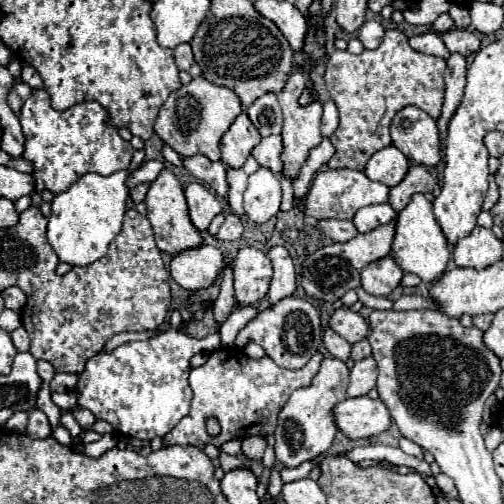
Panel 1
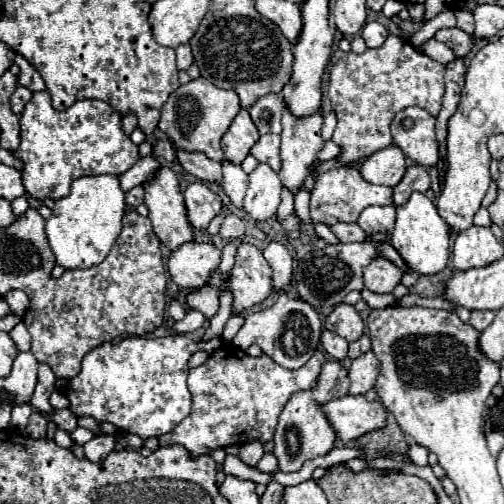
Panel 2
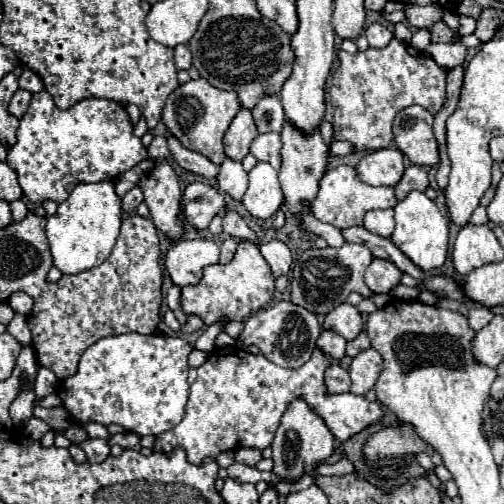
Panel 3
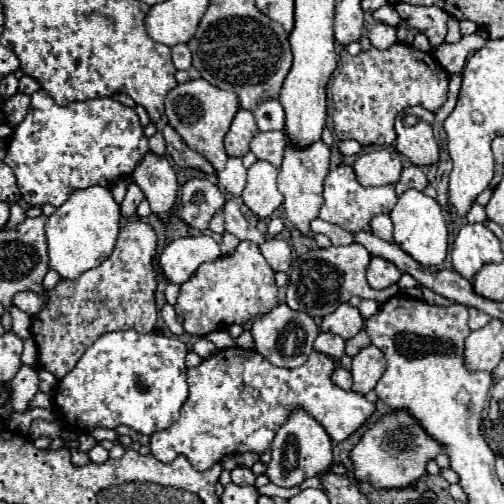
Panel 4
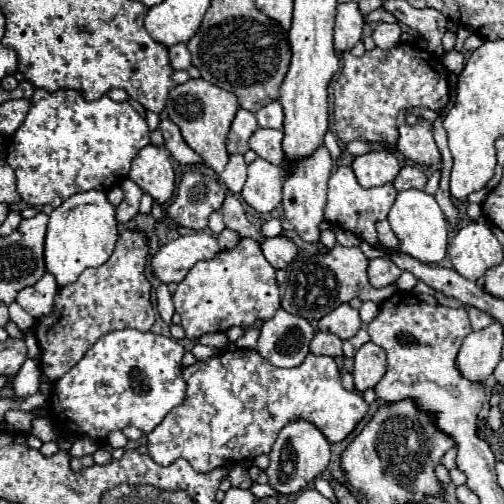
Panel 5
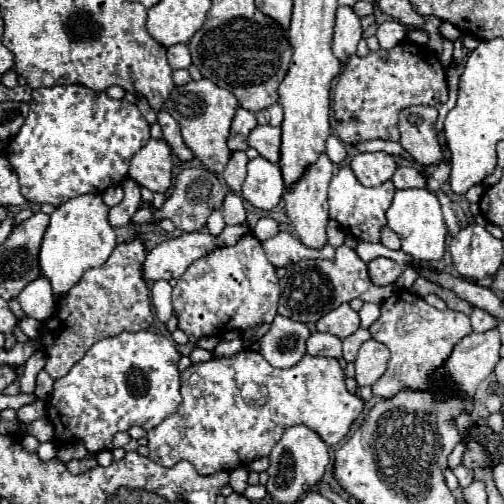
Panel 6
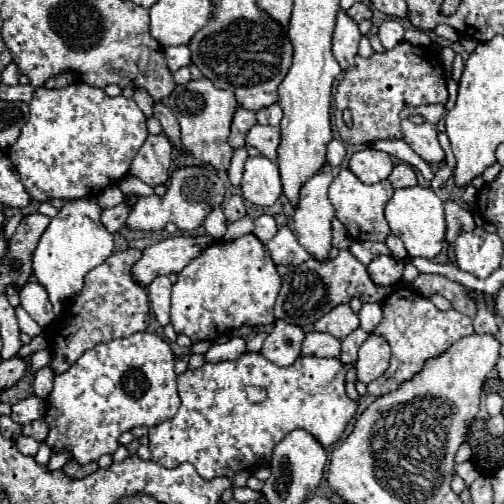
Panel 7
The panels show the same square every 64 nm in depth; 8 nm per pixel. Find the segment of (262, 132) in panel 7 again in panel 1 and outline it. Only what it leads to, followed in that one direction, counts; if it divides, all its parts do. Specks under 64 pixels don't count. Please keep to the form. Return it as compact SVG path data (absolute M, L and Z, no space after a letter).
M266 136L260 140L260 144L252 150L252 156L258 160L260 166L270 168L274 174L282 172L282 136Z

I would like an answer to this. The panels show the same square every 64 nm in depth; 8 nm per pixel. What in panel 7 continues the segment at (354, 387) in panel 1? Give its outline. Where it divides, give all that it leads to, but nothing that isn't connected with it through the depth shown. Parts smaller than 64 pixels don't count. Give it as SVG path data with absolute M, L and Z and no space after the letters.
M370 334L368 340L358 350L358 362L356 362L358 380L364 384L376 380L386 372L388 362L390 362L388 342L376 334Z

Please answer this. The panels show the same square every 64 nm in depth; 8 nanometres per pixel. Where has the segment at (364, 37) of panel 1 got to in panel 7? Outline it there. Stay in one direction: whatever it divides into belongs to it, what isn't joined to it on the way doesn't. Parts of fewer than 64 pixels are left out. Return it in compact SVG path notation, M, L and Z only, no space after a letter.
M386 20L378 28L378 36L382 40L382 46L386 50L390 50L390 48L394 48L396 44L400 44L404 40L404 28L396 20Z

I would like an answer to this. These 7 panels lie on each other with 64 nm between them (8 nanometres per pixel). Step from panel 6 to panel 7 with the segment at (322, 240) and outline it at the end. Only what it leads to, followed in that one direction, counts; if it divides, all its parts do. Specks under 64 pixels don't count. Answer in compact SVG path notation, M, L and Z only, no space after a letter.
M326 164L322 172L312 176L300 190L300 204L294 208L294 224L296 224L296 234L300 240L300 246L316 260L328 262L330 260L330 248L332 248L332 218L334 218L334 208L328 200L328 186L332 182L332 168Z

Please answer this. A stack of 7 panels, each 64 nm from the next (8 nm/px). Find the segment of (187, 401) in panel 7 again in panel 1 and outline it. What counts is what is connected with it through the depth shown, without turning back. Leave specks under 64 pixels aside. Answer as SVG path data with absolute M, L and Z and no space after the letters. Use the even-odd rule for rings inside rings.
M220 348L214 350L204 366L192 368L190 372L190 388L194 392L192 408L186 418L182 418L172 432L166 434L168 446L182 444L182 446L196 446L204 448L206 444L222 446L232 438L244 436L268 436L276 428L276 416L280 414L282 406L290 398L296 388L304 388L312 384L312 378L320 370L322 354L316 352L310 362L300 370L286 370L276 366L276 362L268 356L260 360L248 358L240 348ZM368 396L346 398L338 402L334 406L334 420L340 432L350 440L382 434L392 424L392 416L386 404ZM216 418L220 422L220 434L210 436L206 432L206 420Z

